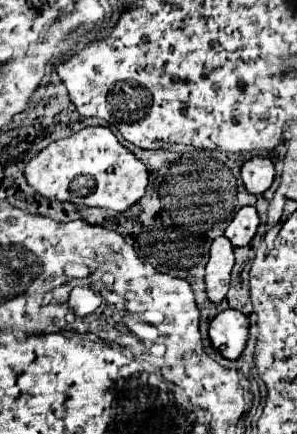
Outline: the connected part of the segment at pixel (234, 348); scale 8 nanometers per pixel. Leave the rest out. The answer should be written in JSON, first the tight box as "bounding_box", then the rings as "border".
{"bounding_box":[209,309,249,359],"border":[[[225,309],[209,325],[211,345],[227,359],[237,359],[247,341],[249,321],[241,311]]]}

